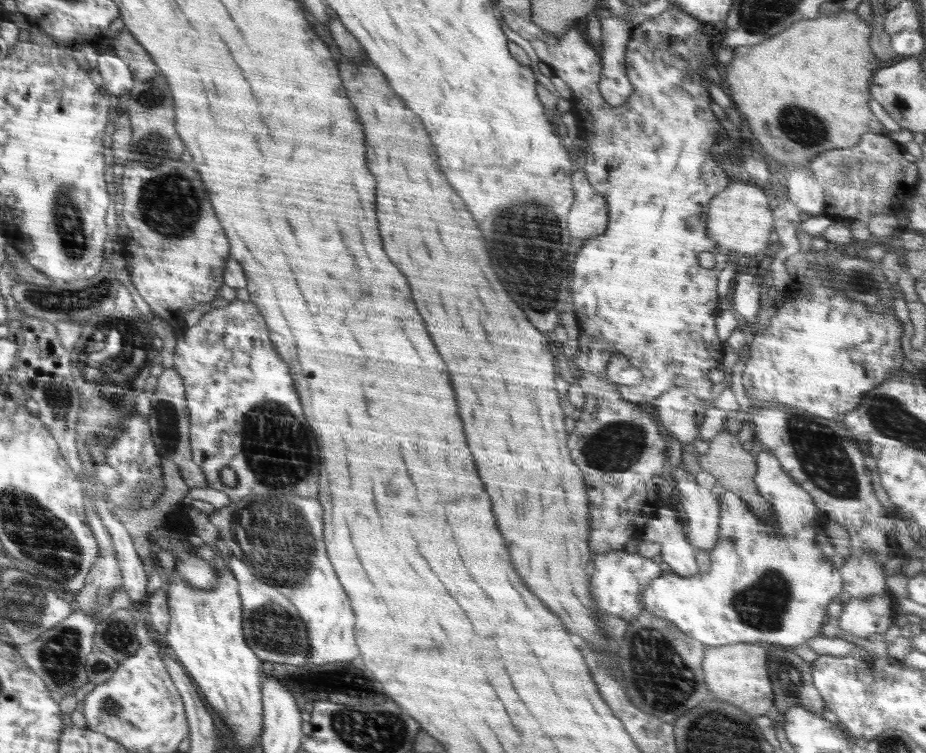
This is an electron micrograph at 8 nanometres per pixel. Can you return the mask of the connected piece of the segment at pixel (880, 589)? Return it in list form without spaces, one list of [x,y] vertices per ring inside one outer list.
[[[851,556],[839,571],[850,598],[881,596],[887,591],[884,565],[873,556]]]

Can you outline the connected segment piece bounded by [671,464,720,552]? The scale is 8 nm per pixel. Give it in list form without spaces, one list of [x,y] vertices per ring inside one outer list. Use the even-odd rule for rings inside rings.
[[[682,464],[672,467],[671,474],[680,497],[681,515],[688,519],[689,544],[696,550],[711,552],[718,539],[720,506],[716,496],[698,485]]]

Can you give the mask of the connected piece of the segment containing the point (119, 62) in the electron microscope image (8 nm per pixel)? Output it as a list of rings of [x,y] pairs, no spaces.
[[[110,51],[92,54],[92,57],[108,92],[116,97],[130,92],[136,82],[124,59]]]

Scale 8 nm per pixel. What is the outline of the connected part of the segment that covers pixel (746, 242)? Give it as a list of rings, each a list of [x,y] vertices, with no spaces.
[[[732,181],[720,194],[716,194],[707,212],[707,232],[721,248],[733,251],[735,255],[756,256],[768,250],[770,242],[768,237],[774,231],[773,203],[766,197],[758,185],[753,182]]]

